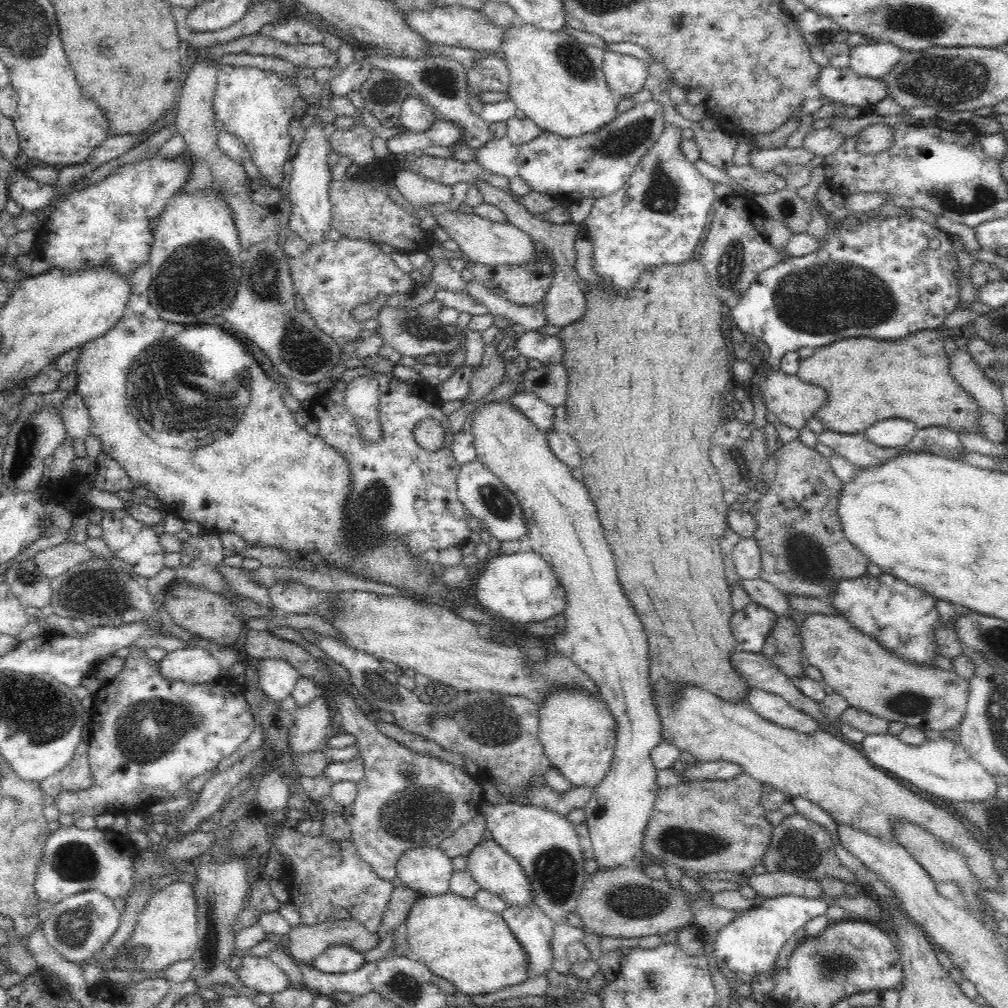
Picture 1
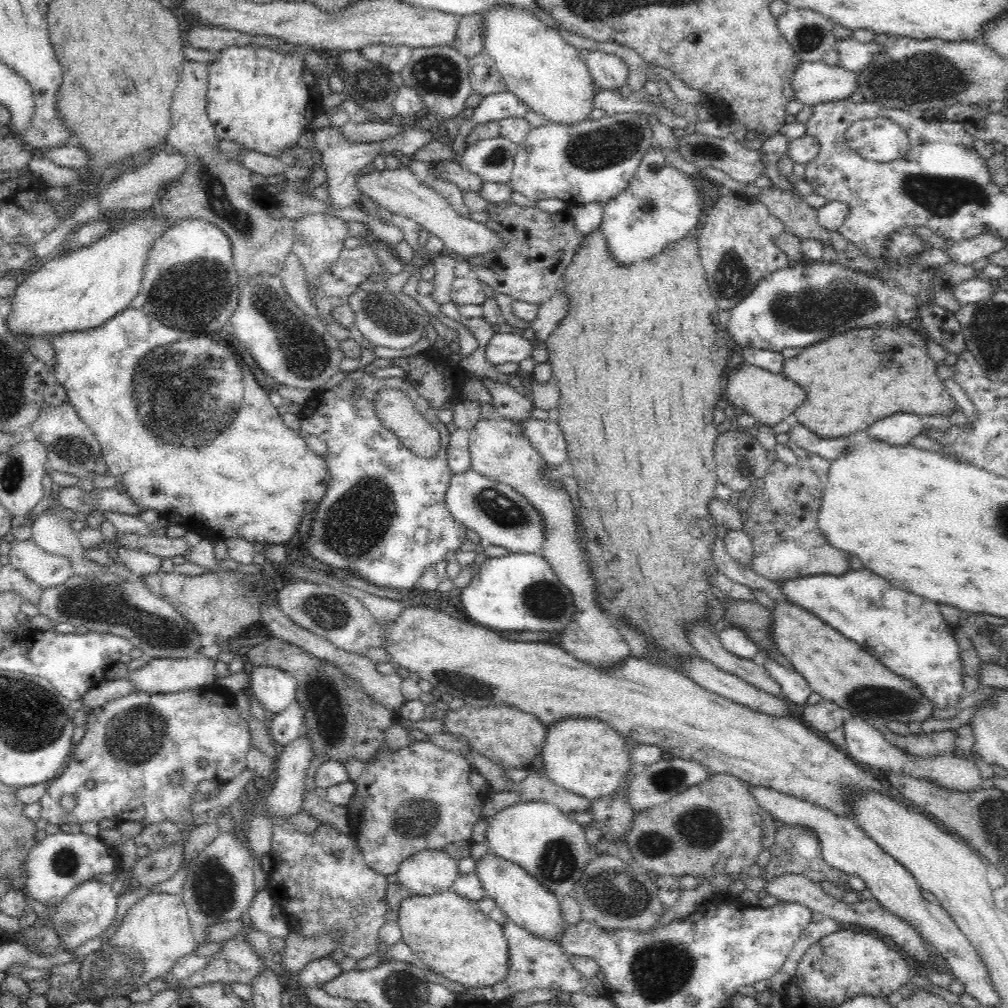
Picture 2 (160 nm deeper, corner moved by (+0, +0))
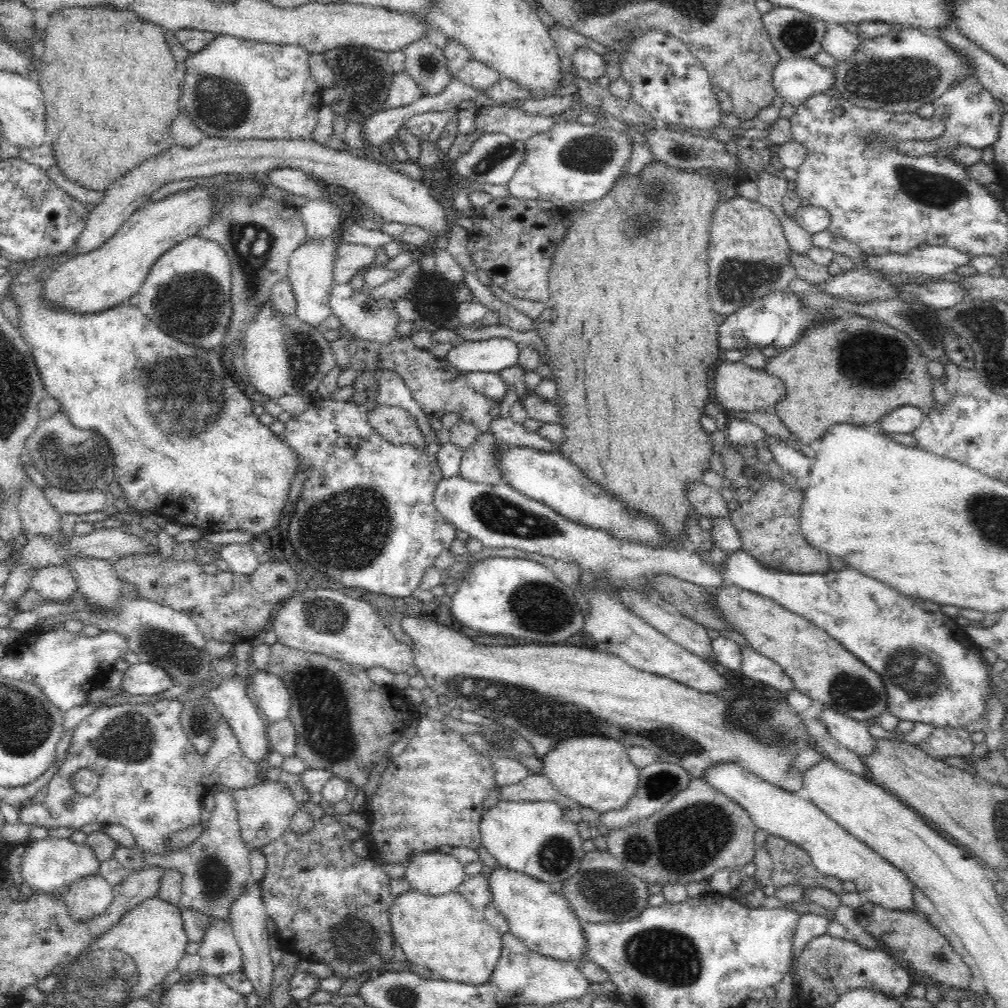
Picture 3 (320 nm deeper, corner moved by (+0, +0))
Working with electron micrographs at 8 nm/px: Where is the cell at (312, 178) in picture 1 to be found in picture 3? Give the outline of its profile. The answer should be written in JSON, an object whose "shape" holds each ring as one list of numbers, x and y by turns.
{"shape":[[338,229,330,239,314,241,313,243,304,242,292,253,289,260,287,277,296,301,294,315,314,329,320,329,320,326,331,314,328,298,330,298,330,290,335,284,332,280,332,268,334,268,332,262,334,262,334,256,336,256,336,248,340,244,336,237,337,231]]}

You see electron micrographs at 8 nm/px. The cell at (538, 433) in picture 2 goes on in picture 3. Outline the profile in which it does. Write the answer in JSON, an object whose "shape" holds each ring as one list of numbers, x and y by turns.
{"shape":[[497,417,489,427,488,432,500,444,509,444,510,446,531,446,536,450,552,452,558,450,554,444,546,438,538,435,538,432,528,432,517,423,512,422,511,418]]}

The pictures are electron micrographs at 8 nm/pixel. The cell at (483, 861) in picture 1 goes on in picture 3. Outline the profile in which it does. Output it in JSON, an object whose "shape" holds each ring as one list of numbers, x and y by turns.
{"shape":[[501,867,487,878,492,903,505,917,510,933,520,939,528,950,558,961,573,963,578,959,580,964,586,959,583,927,569,903,558,893,552,892,548,883]]}

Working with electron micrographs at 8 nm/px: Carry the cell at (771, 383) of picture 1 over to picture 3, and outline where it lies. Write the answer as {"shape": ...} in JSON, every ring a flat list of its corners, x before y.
{"shape":[[720,362,714,370,714,396,716,400,727,412,737,411,750,413,752,410,771,410,786,393,784,382,763,372,763,370,752,369,740,362]]}

